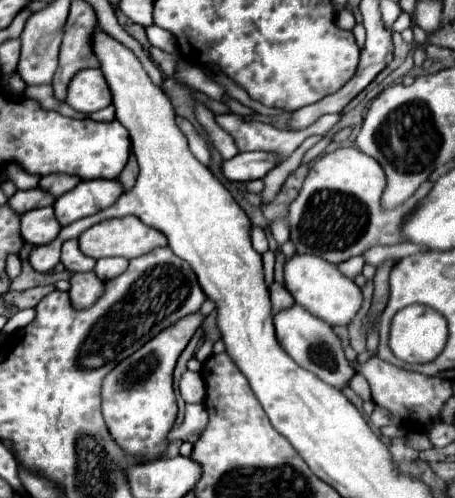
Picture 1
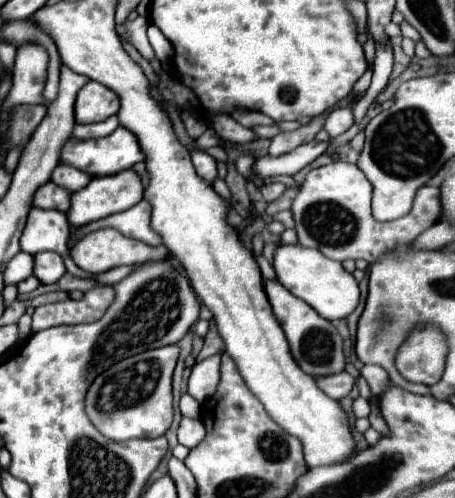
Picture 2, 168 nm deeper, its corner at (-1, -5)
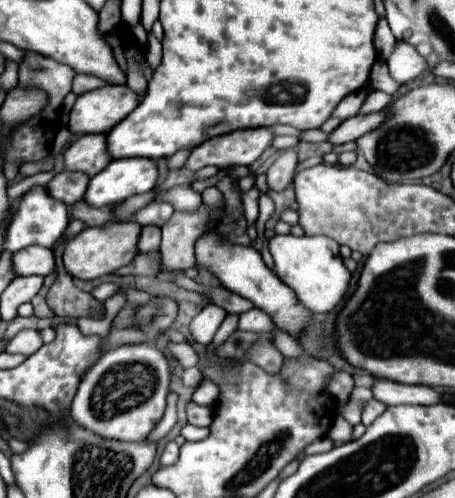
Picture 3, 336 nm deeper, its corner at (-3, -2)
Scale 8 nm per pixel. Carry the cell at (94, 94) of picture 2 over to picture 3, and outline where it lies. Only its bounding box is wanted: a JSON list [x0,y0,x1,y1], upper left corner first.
[68,86,138,134]

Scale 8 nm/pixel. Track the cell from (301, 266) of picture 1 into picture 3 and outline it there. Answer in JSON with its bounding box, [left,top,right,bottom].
[268,236,350,312]

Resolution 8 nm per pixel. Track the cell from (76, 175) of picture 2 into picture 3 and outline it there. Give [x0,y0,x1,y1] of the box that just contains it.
[64,134,108,178]

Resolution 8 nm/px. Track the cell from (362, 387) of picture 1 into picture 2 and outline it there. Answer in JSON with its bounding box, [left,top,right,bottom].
[314,371,354,401]

